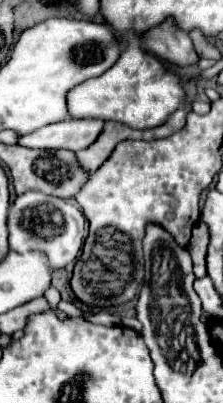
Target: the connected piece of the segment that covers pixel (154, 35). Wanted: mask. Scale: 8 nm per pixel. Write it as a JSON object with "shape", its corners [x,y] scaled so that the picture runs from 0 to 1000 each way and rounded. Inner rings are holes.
{"shape":[[[767,45],[722,55],[713,65],[668,69],[632,94],[641,114],[668,129],[776,164],[848,164],[892,154],[848,84],[821,79],[785,55],[767,55]]]}

